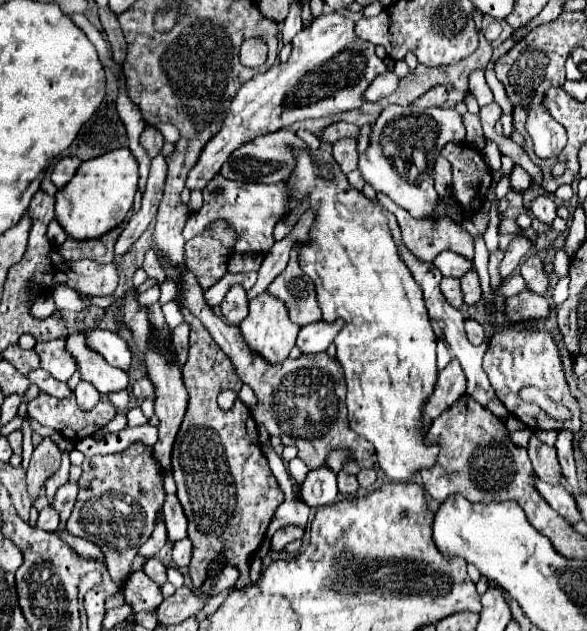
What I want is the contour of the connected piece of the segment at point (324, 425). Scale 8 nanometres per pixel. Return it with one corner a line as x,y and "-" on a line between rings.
181,265
179,271
181,271
183,307
189,309
191,315
195,315
207,327
215,343
233,361
241,381
251,385
257,397
257,405
251,407
251,415
259,425
263,425
271,435
279,435
283,439
283,445
295,445
299,449
297,457
309,469
323,465
329,453
335,449
347,451
353,457
353,461
365,461
375,453
373,445
365,437
353,433
353,429
349,427
345,407
345,377
341,373
339,381
337,359
329,357
327,353
315,353
315,355
301,355
299,359
287,357
281,363
269,363
267,359
249,349
237,325
227,325
223,319
215,315
213,307
207,305
203,297
205,295
203,287
199,285
193,271
187,265

